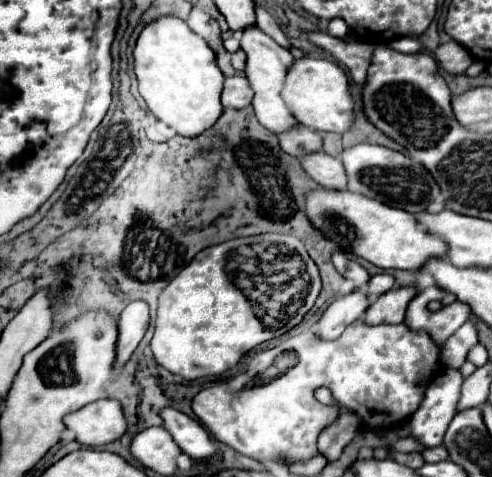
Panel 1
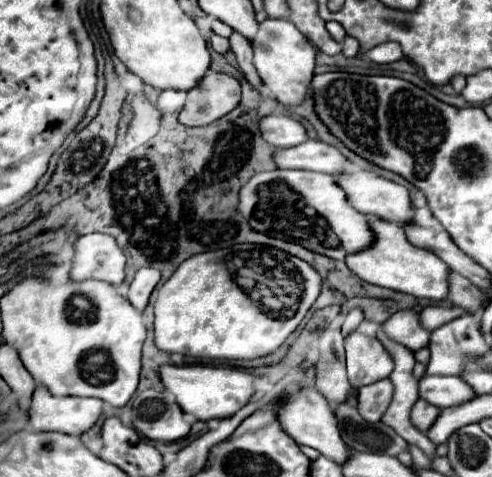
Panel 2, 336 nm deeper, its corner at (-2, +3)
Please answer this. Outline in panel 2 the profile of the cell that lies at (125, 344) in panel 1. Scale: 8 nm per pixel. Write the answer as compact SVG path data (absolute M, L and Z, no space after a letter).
M140 268L130 284L130 292L128 292L128 300L130 304L134 304L134 308L138 310L144 310L148 300L150 300L150 294L154 290L154 286L158 284L160 280L160 272L154 270L154 268Z

